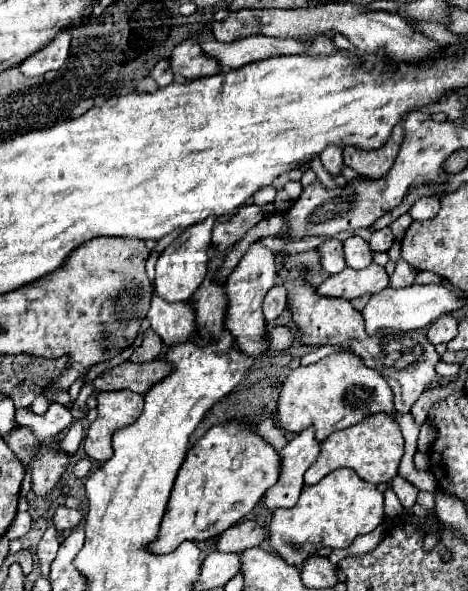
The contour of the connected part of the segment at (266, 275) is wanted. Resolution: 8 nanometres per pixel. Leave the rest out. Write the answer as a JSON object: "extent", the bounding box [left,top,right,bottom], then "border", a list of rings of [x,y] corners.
{"extent":[225,241,277,353],"border":[[[263,241],[251,243],[247,253],[241,257],[239,265],[233,269],[233,273],[227,277],[225,289],[227,289],[227,319],[229,319],[229,329],[237,337],[239,347],[245,353],[261,353],[263,351],[263,333],[265,333],[265,319],[263,319],[263,297],[265,293],[275,285],[277,279],[277,265],[275,265],[275,253],[269,251]]]}

